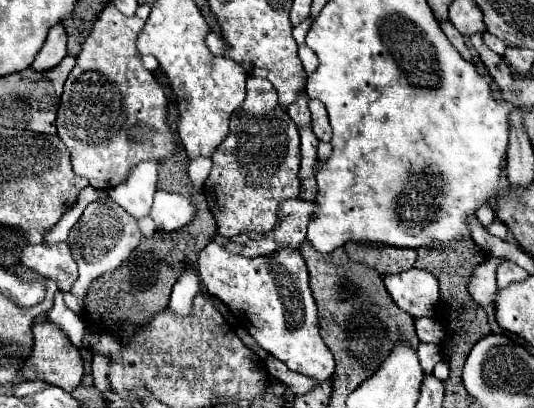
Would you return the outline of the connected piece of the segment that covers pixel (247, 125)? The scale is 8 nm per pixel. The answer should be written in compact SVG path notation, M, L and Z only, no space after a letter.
M248 77L246 99L232 113L230 133L212 155L212 171L204 183L208 207L222 237L238 233L268 233L278 221L278 207L300 195L300 135L288 113L280 109L268 79Z

